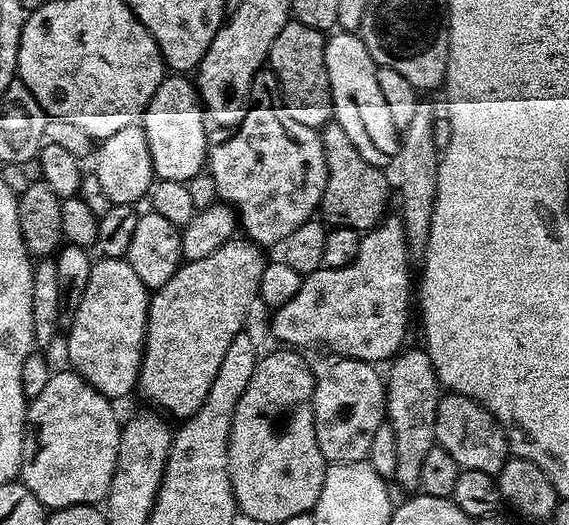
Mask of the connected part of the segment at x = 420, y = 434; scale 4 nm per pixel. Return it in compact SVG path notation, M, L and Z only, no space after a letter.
M401 350L391 360L390 366L392 368L389 369L388 373L386 371L386 423L387 426L392 427L394 441L397 443L395 482L400 482L404 487L416 489L420 486L426 453L430 453L430 449L437 446L436 410L440 404L442 388L427 350L408 350Z

